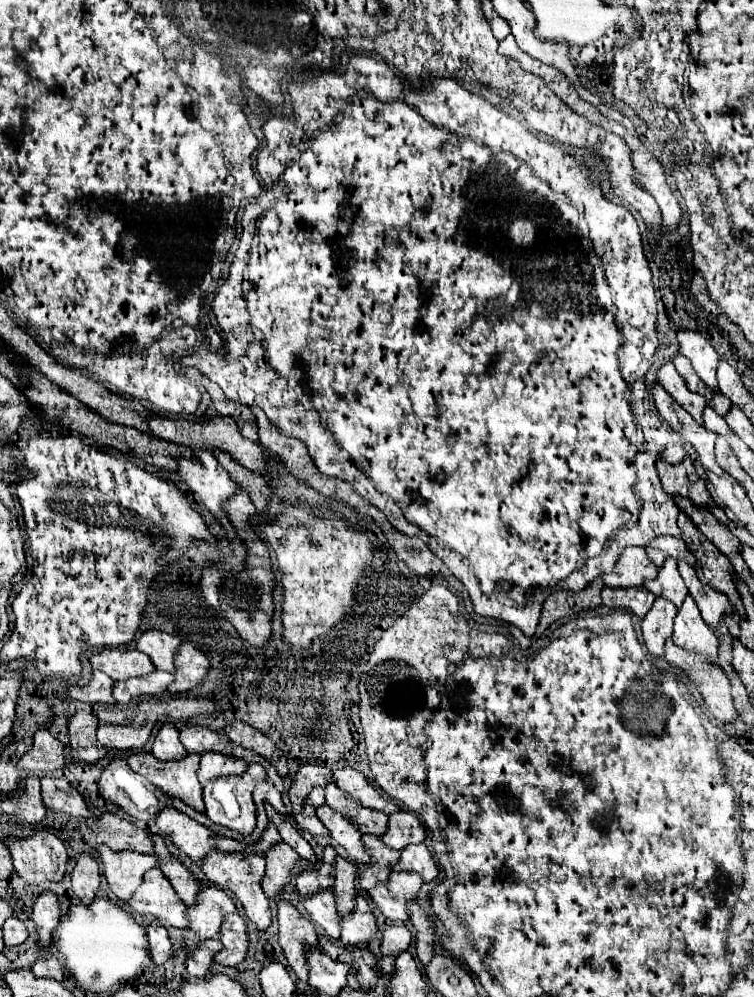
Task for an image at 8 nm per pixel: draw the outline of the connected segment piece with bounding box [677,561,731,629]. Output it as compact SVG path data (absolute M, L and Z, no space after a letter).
M677 563L679 565L679 573L689 589L689 593L693 595L693 599L697 601L697 607L705 619L705 623L711 627L711 629L717 629L719 621L725 617L725 615L731 615L731 603L727 599L727 595L721 595L719 591L713 591L713 587L707 587L703 585L697 575L695 575L695 569L689 567L689 563Z

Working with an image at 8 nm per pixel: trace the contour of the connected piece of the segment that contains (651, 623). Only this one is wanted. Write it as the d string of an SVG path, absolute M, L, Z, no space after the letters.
M657 597L653 607L649 609L649 613L643 617L643 621L641 621L643 641L645 641L645 645L653 657L665 655L663 643L673 633L675 613L677 613L677 607L673 603L669 603L669 599L665 601L665 599Z

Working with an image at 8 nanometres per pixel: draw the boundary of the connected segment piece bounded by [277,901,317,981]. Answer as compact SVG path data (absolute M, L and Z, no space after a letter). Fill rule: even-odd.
M277 901L277 921L279 921L279 945L293 967L299 981L307 981L307 965L303 957L303 945L309 943L317 947L317 933L311 921L299 915L299 911L289 901Z

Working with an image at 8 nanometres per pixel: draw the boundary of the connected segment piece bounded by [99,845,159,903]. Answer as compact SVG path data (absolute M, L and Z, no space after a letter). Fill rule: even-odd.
M99 847L99 857L103 863L103 875L113 891L113 895L127 903L133 897L133 891L141 885L145 871L159 867L155 855L143 855L135 851L111 851L109 847Z

